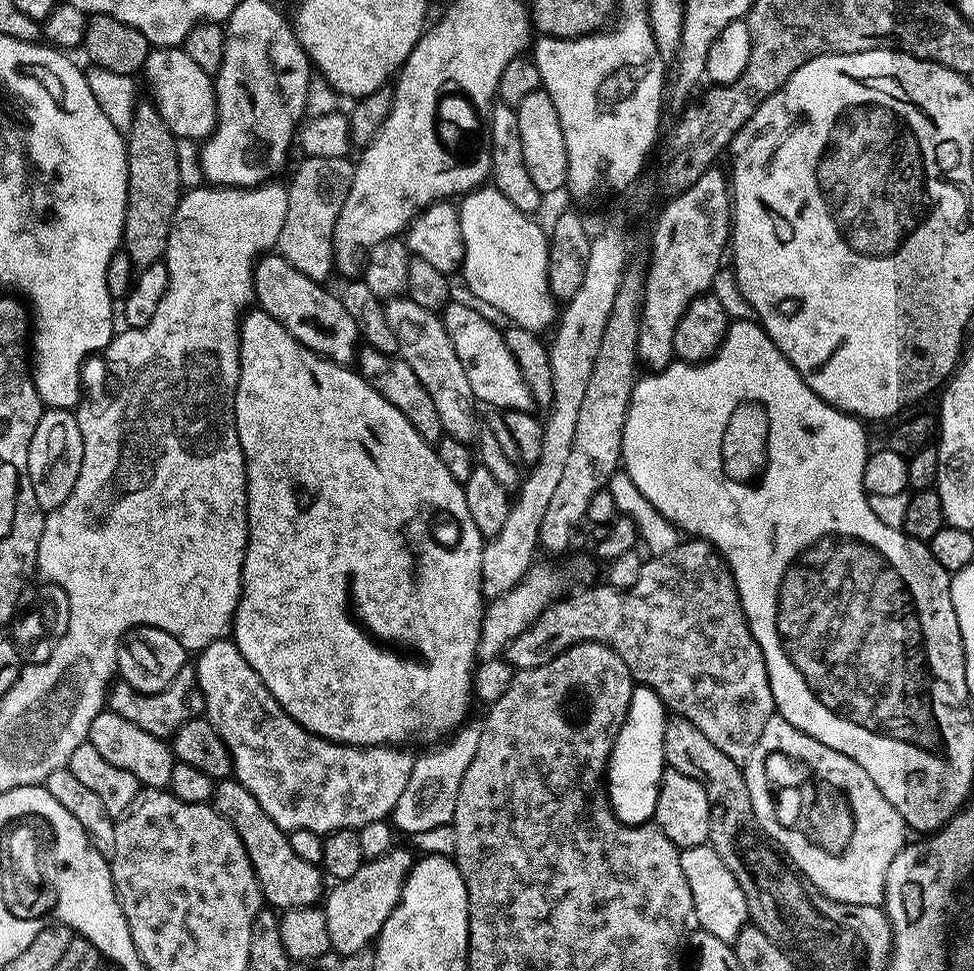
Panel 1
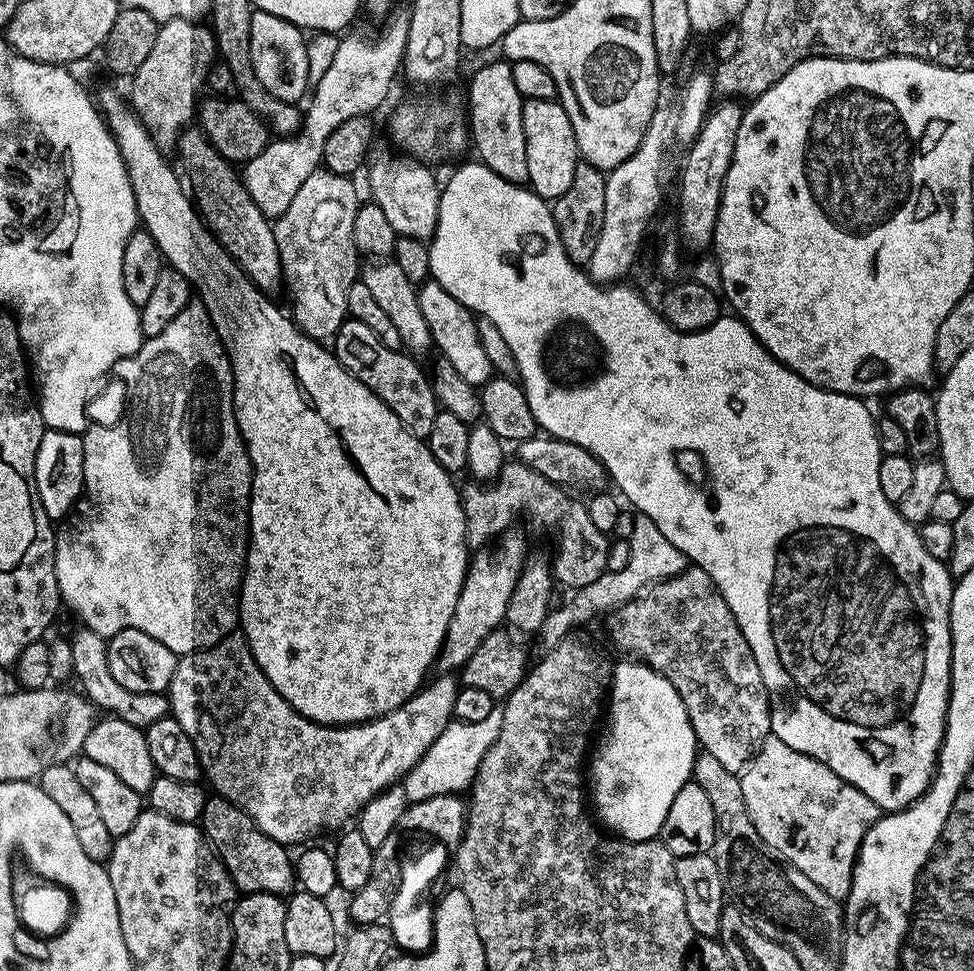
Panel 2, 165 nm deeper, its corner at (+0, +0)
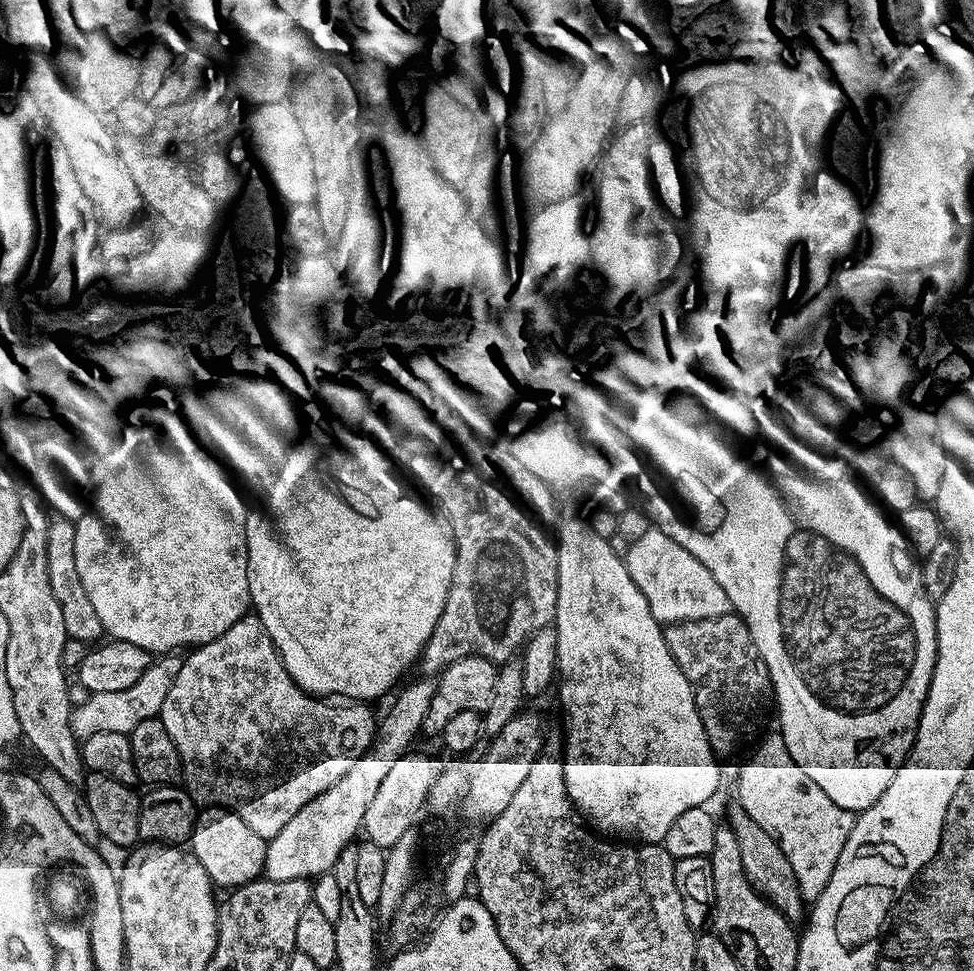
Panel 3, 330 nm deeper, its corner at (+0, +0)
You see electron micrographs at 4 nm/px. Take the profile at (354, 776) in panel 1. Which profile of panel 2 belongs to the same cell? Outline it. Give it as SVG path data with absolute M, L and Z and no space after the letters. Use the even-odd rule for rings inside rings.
M229 634L212 648L201 648L191 652L188 656L180 656L176 661L174 678L168 684L166 695L170 705L170 714L178 722L178 726L182 726L182 730L186 730L186 734L192 738L194 750L198 750L202 776L210 785L210 788L210 783L212 783L213 789L211 788L211 791L223 796L231 804L237 804L258 826L258 830L262 830L262 834L274 838L285 846L293 846L292 844L298 843L299 840L310 839L315 832L320 832L323 828L343 829L349 823L347 820L351 816L353 819L360 809L365 808L377 794L393 787L397 782L403 781L407 773L419 763L430 746L437 741L438 736L446 730L449 721L453 719L454 698L458 698L462 687L461 681L455 675L440 674L435 678L437 680L433 684L430 682L421 687L420 691L410 697L400 708L395 708L392 712L387 712L385 716L380 716L376 720L370 720L367 724L350 724L347 726L316 724L313 720L307 720L305 716L298 714L298 710L294 710L290 706L290 702L286 702L286 698L282 698L282 694L278 694L278 690L274 690L274 686L268 681L266 674L262 674L258 662L252 657L252 651L245 636Z

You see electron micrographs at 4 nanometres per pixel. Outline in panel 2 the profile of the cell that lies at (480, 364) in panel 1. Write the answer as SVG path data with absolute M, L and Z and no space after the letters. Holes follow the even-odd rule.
M427 279L419 285L416 293L418 306L422 306L422 316L426 318L426 326L430 326L432 343L435 351L440 351L439 355L465 382L470 382L473 386L483 386L487 380L491 380L494 369L490 358L486 358L486 349L482 346L482 338L478 338L478 326L476 316L458 298L454 298L438 281Z

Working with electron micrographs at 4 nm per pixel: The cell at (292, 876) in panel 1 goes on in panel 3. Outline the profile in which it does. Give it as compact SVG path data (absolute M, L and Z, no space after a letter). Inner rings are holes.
M208 806L196 817L196 825L192 827L190 851L202 862L202 870L210 874L213 885L220 890L239 888L257 879L264 871L268 841L264 840L236 812L229 808Z

